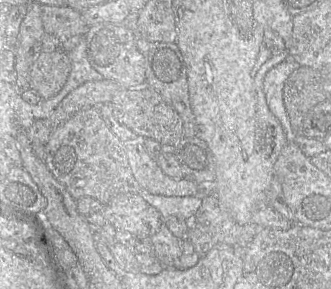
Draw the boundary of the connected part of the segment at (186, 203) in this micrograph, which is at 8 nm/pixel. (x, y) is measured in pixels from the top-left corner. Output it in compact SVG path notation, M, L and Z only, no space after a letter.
M144 189L140 197L158 210L163 220L167 220L171 216L182 216L186 220L192 220L202 204L202 199L195 196L153 195Z

